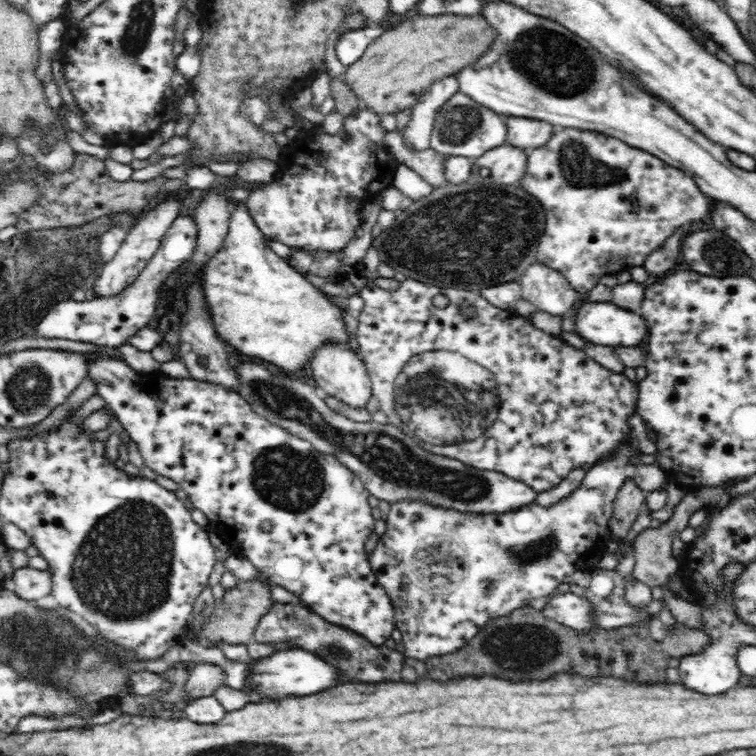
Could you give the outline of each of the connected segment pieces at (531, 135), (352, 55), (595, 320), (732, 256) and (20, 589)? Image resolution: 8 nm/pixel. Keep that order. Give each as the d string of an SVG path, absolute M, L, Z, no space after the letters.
M506 115L504 121L507 128L506 144L525 151L543 147L556 129L549 122L531 118Z
M371 25L364 27L364 30L341 34L336 43L337 62L342 63L346 68L352 66L354 62L358 62L364 56L366 48L384 32L381 25Z
M581 300L575 309L575 332L587 341L609 347L639 345L648 333L647 321L638 312L624 310L614 303Z
M714 228L684 234L681 250L685 265L706 276L744 276L753 267L735 240Z
M27 566L16 569L14 576L9 581L9 585L20 598L35 602L51 594L51 582L50 573Z

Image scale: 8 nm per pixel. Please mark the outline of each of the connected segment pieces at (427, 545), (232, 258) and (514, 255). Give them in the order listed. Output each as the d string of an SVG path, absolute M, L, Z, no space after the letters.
M631 441L620 444L614 454L600 458L590 470L585 472L585 477L580 484L580 488L576 488L572 494L568 494L566 498L562 498L560 502L552 504L552 506L540 506L535 502L528 506L509 511L503 514L478 514L478 513L462 513L454 509L444 509L441 506L432 506L427 502L418 502L417 500L400 500L400 502L390 502L390 513L386 518L386 532L379 538L375 537L370 544L369 559L370 567L373 568L375 577L379 580L380 585L384 587L390 601L394 605L395 627L400 630L402 641L405 645L405 657L410 661L422 660L433 656L441 657L442 655L452 654L456 650L464 648L468 642L472 641L486 627L489 621L498 617L505 617L513 610L519 609L521 606L528 605L534 598L546 596L553 592L559 584L563 582L564 577L572 576L581 569L598 567L598 562L604 554L606 554L605 546L610 540L610 518L613 514L613 504L621 489L626 482L626 466L633 457L640 456L631 445Z
M245 202L234 203L229 231L222 241L222 246L199 272L199 284L210 309L210 318L217 335L236 352L246 354L250 358L260 358L262 362L270 362L286 374L296 374L302 368L310 366L310 358L324 344L350 342L344 323L344 314L350 311L335 306L330 295L314 286L302 273L296 272L287 261L274 253L267 243L267 237L250 216Z
M466 181L458 185L447 183L446 185L434 188L434 192L432 192L430 196L422 198L422 200L406 198L403 209L396 211L395 216L396 218L390 227L383 230L373 242L373 245L380 253L380 262L386 262L386 264L389 264L396 272L401 272L407 278L413 278L430 286L442 288L454 287L458 290L480 292L486 288L495 287L502 283L518 281L522 274L524 274L526 267L537 262L535 253L537 252L538 240L542 236L545 212L541 204L535 198L532 198L532 195L526 194L526 190L518 188L518 185L516 188L516 184L514 184L514 186L494 186L494 184L478 184Z

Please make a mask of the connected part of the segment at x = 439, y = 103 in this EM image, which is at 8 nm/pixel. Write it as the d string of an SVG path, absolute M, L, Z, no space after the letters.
M456 74L438 79L428 86L417 104L410 109L410 122L402 131L403 143L410 150L420 152L420 150L431 148L430 139L435 114L459 91Z

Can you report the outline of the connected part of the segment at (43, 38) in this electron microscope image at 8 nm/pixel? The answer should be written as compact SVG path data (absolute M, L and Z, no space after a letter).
M56 18L56 20L45 22L39 30L40 60L35 72L41 82L49 83L53 79L51 62L55 53L61 50L66 27L61 18Z

